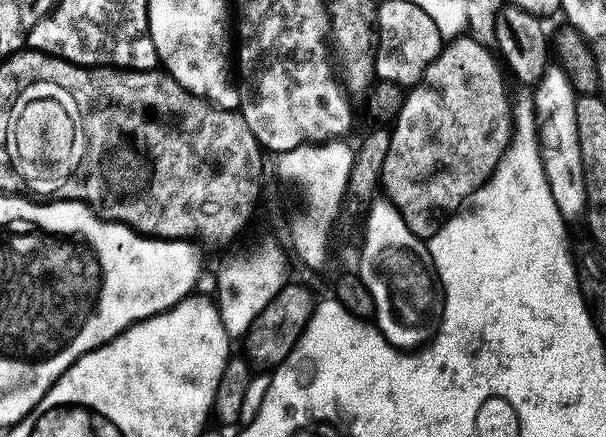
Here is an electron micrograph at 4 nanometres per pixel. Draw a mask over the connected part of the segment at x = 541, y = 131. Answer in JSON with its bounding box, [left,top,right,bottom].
[532,63,587,222]

